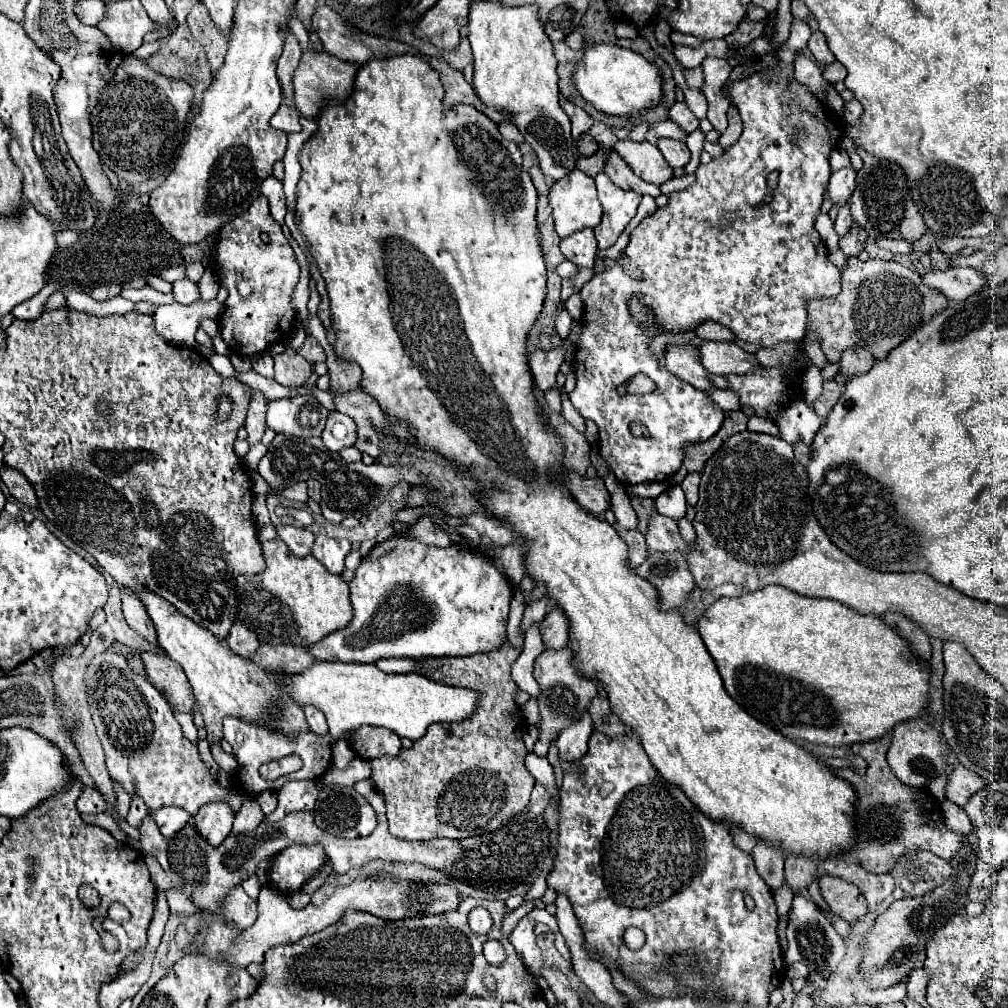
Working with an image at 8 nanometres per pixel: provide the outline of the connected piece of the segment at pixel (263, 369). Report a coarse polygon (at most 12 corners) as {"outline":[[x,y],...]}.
{"outline":[[269,353],[254,357],[254,371],[273,378],[274,363]]}

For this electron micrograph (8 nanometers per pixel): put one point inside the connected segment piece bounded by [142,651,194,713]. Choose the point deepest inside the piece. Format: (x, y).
(167, 676)

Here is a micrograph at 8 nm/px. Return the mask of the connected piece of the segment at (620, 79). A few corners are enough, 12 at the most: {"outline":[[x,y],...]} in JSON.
{"outline":[[608,43],[584,47],[572,83],[606,115],[654,107],[658,69]]}

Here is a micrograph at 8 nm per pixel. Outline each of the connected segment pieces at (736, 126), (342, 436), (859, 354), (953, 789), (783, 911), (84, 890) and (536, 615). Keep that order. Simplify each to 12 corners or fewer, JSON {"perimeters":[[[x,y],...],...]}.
{"perimeters":[[[736,107],[728,111],[728,129],[718,143],[726,149],[726,141],[738,141],[742,135],[742,121]],[[332,411],[322,431],[330,451],[356,443],[356,423]],[[866,347],[842,353],[840,373],[868,373],[874,357]],[[962,765],[948,775],[946,799],[964,807],[986,781]],[[788,885],[774,891],[778,915],[788,915],[794,893]],[[90,885],[80,887],[80,899],[86,907],[96,907],[98,893]],[[550,597],[526,605],[522,631],[540,623],[548,613]]]}

